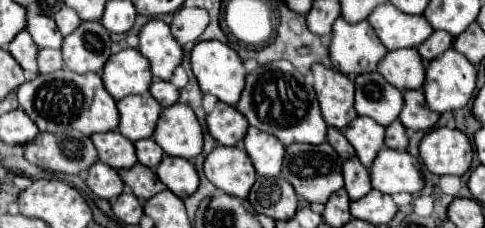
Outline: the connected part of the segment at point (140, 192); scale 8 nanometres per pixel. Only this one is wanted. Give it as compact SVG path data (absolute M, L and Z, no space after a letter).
M134 164L134 166L128 168L128 170L122 168L118 174L120 174L122 182L124 182L124 184L134 192L134 196L140 198L140 200L148 200L148 198L152 198L154 194L166 190L166 184L162 184L162 182L158 180L158 174L156 174L152 168L146 168L144 164Z

